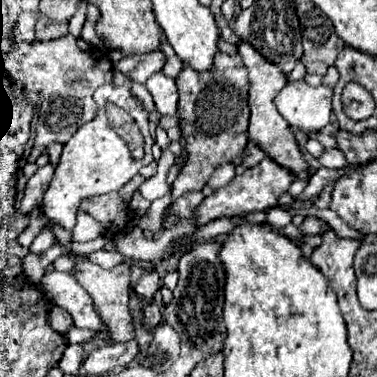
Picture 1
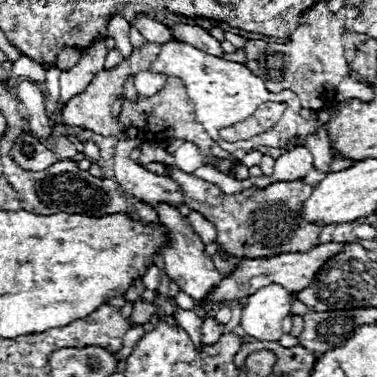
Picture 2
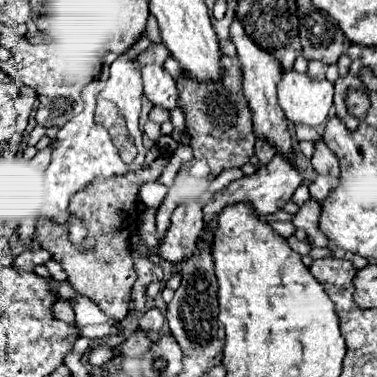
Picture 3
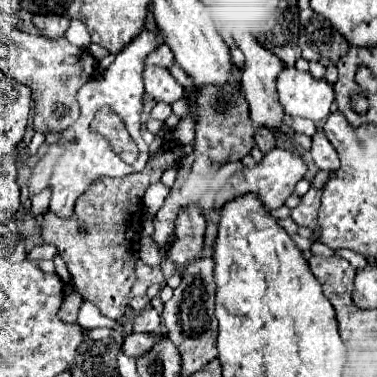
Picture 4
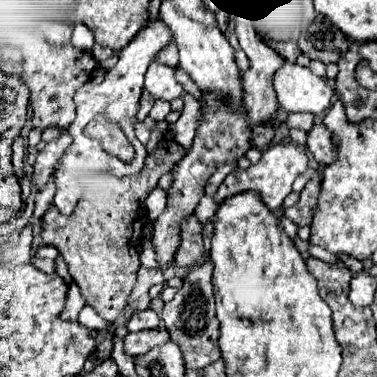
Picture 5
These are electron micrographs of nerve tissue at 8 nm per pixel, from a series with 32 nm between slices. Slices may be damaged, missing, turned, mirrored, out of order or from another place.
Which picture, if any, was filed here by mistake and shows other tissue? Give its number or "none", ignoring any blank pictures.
none

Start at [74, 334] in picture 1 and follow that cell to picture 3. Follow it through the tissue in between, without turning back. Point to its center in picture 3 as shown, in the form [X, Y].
[96, 332]

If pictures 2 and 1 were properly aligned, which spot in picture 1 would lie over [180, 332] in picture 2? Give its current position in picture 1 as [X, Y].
[333, 187]

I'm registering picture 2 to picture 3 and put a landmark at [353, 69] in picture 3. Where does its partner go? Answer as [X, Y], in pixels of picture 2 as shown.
[292, 362]

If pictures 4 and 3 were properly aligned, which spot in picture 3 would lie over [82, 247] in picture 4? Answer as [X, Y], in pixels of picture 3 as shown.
[75, 249]

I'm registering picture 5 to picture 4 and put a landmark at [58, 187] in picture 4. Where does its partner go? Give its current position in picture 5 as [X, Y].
[58, 188]

